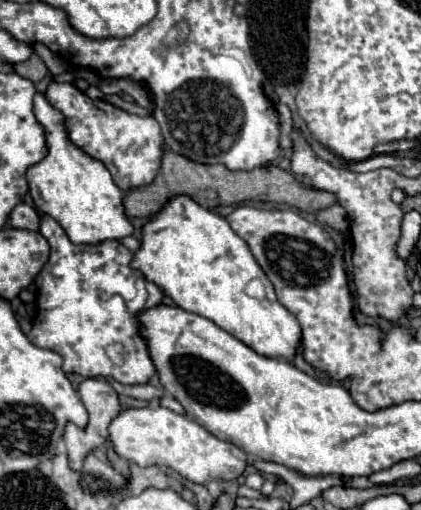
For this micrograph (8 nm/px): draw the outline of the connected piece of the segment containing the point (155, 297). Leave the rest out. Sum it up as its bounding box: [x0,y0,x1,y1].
[146,281,164,309]

